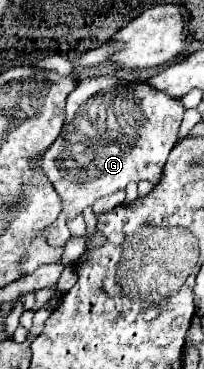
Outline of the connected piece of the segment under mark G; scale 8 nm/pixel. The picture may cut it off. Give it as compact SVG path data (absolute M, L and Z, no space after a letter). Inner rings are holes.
M89 76L67 96L65 112L67 120L59 138L39 160L63 204L57 224L41 232L53 248L65 246L69 238L67 222L97 198L113 194L129 182L151 180L157 184L161 180L167 156L177 144L177 130L185 108L181 100L169 98L147 84L125 84L115 76ZM71 138L77 138L73 140L75 144L71 144Z

